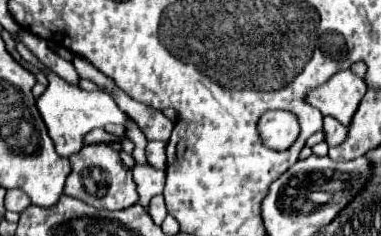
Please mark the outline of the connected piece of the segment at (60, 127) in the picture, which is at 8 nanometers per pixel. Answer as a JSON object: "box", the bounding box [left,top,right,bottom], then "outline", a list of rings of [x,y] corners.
{"box":[17,41,129,157],"outline":[[[17,41],[17,51],[21,53],[21,57],[25,57],[25,61],[31,61],[33,65],[41,67],[49,79],[45,93],[37,99],[37,107],[39,107],[39,113],[41,113],[47,129],[49,129],[49,135],[55,143],[55,149],[61,157],[69,157],[69,155],[77,153],[83,147],[83,135],[87,131],[91,131],[95,127],[105,127],[109,123],[125,125],[129,121],[129,115],[117,107],[117,103],[113,101],[113,97],[109,93],[105,93],[105,91],[83,91],[77,85],[67,83],[65,79],[57,77],[47,67],[43,67],[37,61],[37,57],[29,49],[25,49],[25,45],[19,41]]]}

